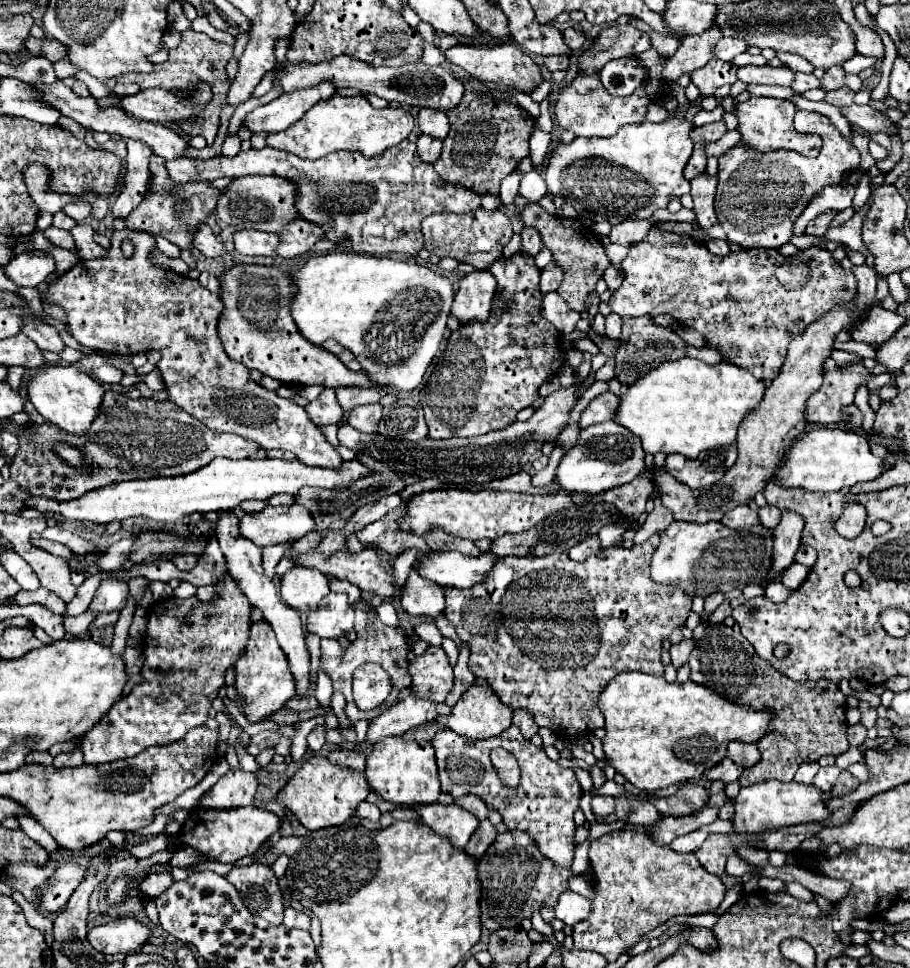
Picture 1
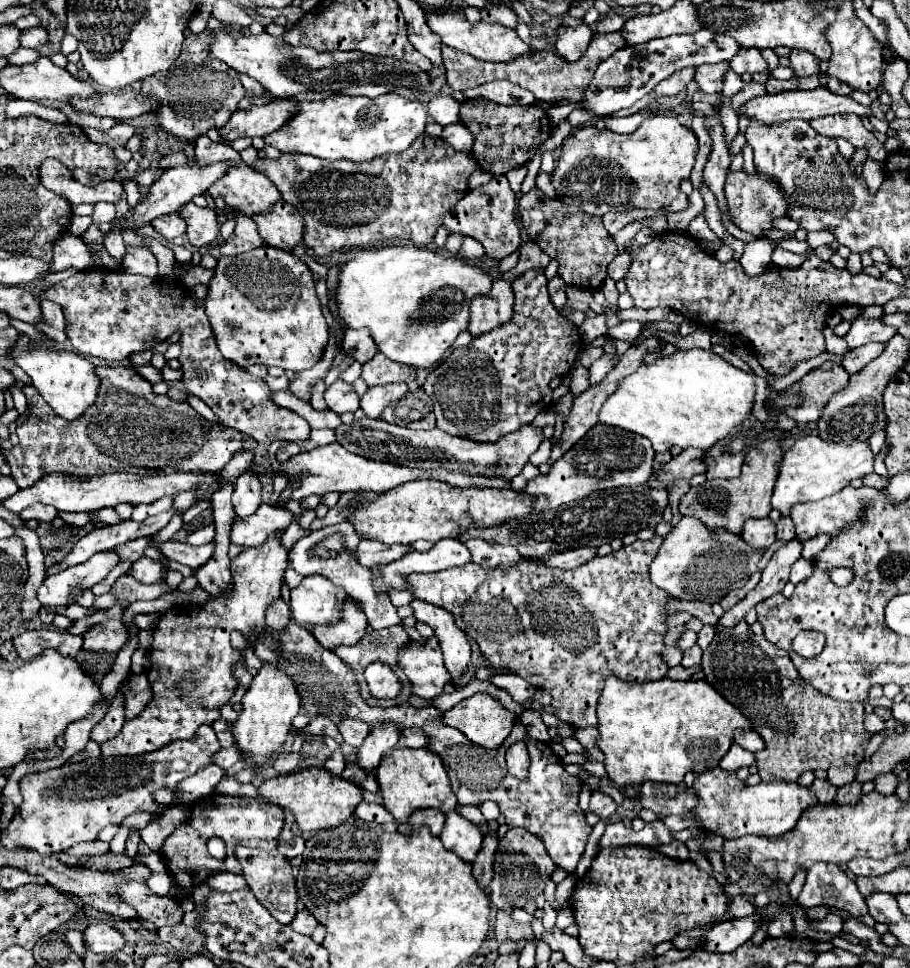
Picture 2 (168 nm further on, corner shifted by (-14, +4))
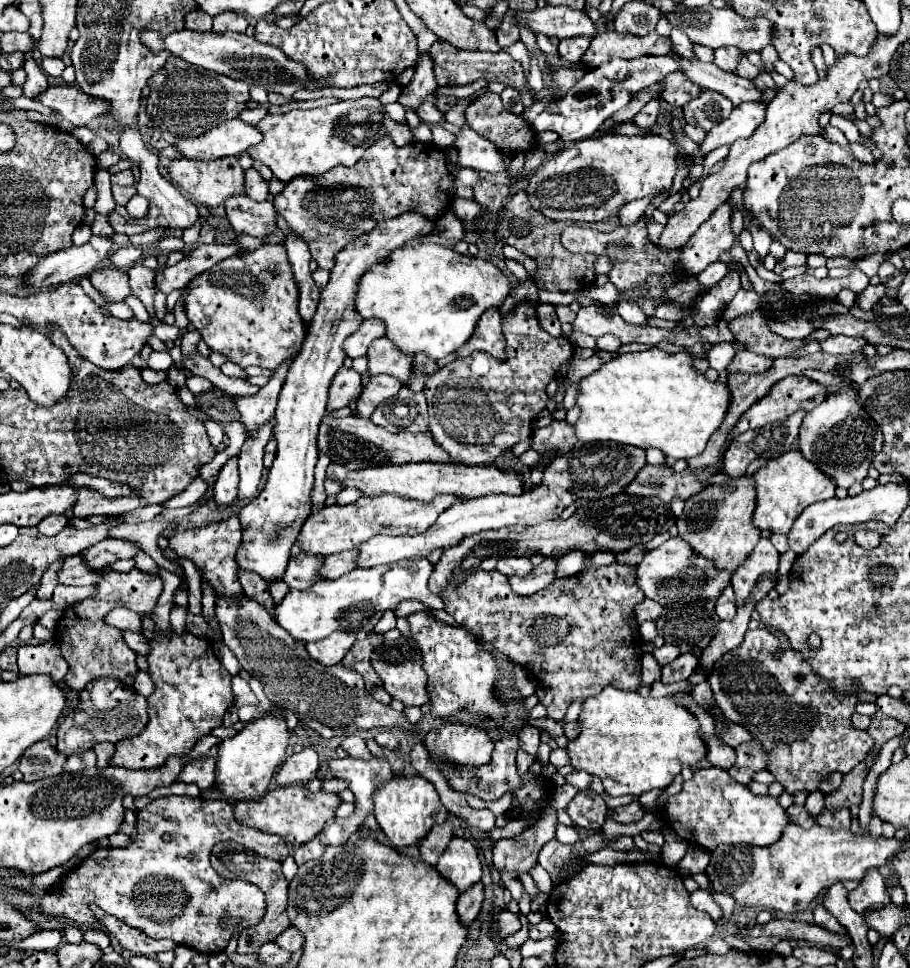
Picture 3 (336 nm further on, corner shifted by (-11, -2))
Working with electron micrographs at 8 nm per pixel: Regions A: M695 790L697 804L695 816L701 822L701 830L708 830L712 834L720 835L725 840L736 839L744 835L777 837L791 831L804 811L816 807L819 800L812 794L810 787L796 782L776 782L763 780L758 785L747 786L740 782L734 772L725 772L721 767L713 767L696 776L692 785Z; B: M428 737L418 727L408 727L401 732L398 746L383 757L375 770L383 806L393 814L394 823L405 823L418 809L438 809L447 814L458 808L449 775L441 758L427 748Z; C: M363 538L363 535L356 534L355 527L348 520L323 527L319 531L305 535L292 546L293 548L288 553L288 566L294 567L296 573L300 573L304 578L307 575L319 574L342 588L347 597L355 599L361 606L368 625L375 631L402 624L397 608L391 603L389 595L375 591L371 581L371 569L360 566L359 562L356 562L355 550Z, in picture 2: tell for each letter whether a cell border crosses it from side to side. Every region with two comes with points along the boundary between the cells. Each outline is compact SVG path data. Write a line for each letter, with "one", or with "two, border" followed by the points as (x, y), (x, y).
A: one
B: two, border (398, 746), (412, 747), (426, 747)
C: one

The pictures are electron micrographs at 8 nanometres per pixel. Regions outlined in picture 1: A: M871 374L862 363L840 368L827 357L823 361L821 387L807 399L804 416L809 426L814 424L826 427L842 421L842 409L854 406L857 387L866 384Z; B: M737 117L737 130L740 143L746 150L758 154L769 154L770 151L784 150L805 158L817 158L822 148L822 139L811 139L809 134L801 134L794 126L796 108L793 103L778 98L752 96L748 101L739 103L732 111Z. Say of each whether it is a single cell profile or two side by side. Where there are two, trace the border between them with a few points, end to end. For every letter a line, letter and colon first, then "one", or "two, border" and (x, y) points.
A: one
B: one

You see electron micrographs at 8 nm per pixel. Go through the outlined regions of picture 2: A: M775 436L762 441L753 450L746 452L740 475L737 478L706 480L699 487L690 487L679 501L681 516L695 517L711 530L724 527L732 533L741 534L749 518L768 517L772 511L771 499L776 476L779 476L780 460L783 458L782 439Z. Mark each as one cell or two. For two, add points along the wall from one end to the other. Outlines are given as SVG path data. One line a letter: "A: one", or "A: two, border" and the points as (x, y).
A: one

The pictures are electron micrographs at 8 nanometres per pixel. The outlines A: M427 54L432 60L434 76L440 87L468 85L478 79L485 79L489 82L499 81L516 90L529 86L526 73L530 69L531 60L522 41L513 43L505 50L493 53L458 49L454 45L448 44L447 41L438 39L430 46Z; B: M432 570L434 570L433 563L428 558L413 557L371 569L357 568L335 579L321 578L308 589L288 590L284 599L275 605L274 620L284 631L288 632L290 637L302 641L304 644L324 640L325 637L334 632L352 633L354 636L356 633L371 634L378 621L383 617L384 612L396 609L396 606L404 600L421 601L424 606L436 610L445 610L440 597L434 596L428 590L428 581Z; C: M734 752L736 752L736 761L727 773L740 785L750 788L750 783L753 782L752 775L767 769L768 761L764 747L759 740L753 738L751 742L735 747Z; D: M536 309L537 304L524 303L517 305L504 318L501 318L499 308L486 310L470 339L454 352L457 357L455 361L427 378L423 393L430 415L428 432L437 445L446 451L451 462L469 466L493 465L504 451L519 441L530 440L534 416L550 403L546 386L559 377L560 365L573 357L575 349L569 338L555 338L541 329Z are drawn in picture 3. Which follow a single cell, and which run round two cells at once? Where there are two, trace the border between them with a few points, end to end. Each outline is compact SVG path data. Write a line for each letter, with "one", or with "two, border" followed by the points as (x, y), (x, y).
A: two, border (504, 50), (517, 60), (526, 72)
B: one
C: one
D: two, border (501, 318), (505, 342), (504, 358), (498, 359), (479, 350), (457, 358)

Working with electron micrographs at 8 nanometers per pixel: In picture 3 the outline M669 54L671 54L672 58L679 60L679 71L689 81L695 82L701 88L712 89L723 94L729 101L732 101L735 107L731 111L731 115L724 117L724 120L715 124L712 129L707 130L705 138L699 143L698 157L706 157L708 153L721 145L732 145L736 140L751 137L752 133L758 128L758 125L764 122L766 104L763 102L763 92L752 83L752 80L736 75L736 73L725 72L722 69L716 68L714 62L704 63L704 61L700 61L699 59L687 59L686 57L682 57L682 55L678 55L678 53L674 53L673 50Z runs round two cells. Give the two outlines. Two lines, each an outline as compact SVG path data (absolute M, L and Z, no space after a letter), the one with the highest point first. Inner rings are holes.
M673 50L669 54L679 60L679 71L689 81L695 82L701 88L712 89L723 94L732 101L735 108L747 102L763 102L763 92L752 83L752 80L716 68L714 62L704 63L699 59L687 59L674 53Z
M747 102L731 111L731 115L707 130L699 143L698 157L704 158L721 145L732 145L734 141L751 137L758 125L764 122L766 104Z

